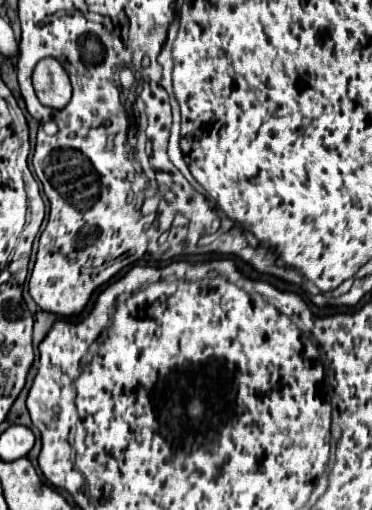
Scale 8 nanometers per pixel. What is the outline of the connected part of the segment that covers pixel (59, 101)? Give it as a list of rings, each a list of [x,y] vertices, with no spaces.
[[[43,58],[33,70],[33,88],[43,106],[61,110],[71,100],[71,82],[65,68],[55,58]]]

